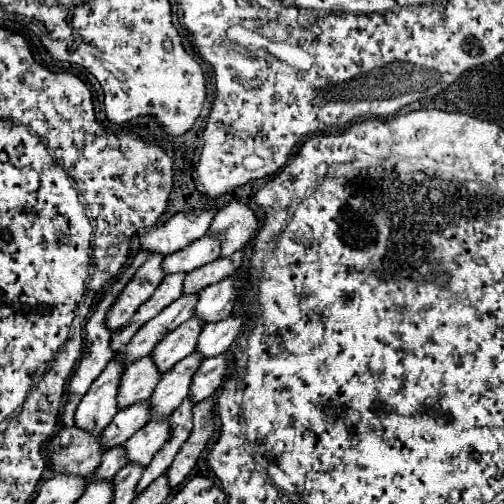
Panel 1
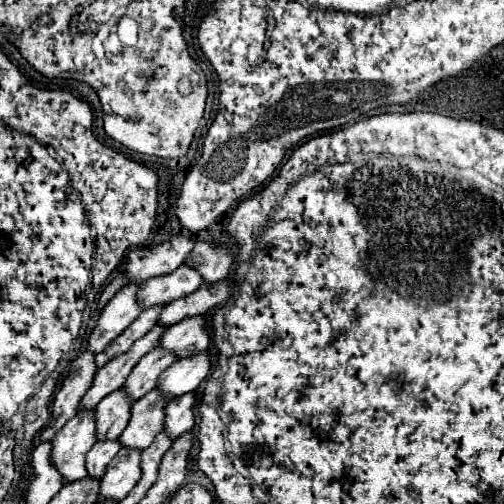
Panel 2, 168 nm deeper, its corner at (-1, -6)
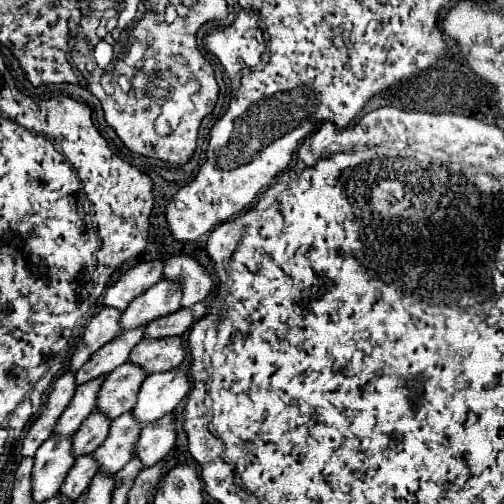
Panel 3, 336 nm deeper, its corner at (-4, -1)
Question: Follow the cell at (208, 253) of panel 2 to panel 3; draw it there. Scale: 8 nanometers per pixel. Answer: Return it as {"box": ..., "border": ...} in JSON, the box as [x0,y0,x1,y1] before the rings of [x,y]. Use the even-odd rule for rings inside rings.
{"box":[164,254,214,308],"border":[[[178,254],[168,258],[164,266],[164,278],[182,284],[182,292],[184,292],[182,308],[194,306],[196,302],[204,300],[214,286],[210,272],[198,262],[198,258],[188,254]]]}

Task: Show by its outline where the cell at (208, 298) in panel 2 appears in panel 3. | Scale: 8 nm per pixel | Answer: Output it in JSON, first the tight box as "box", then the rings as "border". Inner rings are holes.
{"box":[144,302,208,338],"border":[[[198,302],[190,308],[180,308],[174,314],[160,316],[146,326],[144,338],[166,338],[166,336],[182,336],[186,334],[204,314],[208,312],[208,306],[204,302]]]}

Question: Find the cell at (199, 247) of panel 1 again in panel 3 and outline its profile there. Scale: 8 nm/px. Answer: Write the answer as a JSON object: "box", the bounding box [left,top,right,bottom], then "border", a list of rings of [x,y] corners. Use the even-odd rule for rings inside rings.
{"box":[122,278,180,330],"border":[[[162,278],[156,286],[144,290],[144,294],[136,296],[122,314],[122,330],[136,328],[152,318],[160,318],[164,314],[172,314],[180,308],[180,284],[168,278]]]}

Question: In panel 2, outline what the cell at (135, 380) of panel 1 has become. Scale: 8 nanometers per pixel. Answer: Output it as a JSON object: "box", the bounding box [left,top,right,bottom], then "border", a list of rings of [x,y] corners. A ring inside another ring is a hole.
{"box":[95,391,131,441],"border":[[[113,391],[95,407],[95,435],[97,441],[117,439],[129,423],[131,401],[123,391]]]}

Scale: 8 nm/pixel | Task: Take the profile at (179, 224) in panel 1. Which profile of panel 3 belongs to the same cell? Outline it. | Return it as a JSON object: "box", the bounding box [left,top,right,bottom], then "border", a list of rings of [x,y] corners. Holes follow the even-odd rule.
{"box":[104,258,164,310],"border":[[[164,258],[150,260],[150,262],[138,262],[130,270],[126,270],[108,290],[104,296],[104,304],[124,310],[132,298],[142,294],[146,288],[154,286],[162,280],[164,270]]]}

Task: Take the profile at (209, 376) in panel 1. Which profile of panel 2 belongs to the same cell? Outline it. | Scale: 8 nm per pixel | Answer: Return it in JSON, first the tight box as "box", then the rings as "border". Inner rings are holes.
{"box":[163,393,197,439],"border":[[[195,393],[181,395],[175,401],[171,401],[165,407],[165,421],[163,421],[163,433],[169,435],[169,439],[179,439],[185,431],[193,429],[195,425],[195,409],[197,397]]]}

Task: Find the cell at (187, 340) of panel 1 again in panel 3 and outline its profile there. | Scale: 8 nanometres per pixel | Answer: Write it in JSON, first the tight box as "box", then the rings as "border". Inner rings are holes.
{"box":[98,362,146,418],"border":[[[124,362],[112,370],[98,394],[98,410],[110,418],[118,418],[120,414],[132,410],[146,376],[146,370],[134,362]]]}

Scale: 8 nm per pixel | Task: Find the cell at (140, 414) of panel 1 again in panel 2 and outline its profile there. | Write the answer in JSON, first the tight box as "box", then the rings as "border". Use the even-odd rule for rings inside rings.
{"box":[85,441,121,479],"border":[[[99,441],[95,443],[87,457],[85,457],[85,467],[87,467],[87,477],[91,479],[99,479],[105,473],[105,467],[109,465],[109,461],[117,455],[117,451],[121,449],[119,441]]]}

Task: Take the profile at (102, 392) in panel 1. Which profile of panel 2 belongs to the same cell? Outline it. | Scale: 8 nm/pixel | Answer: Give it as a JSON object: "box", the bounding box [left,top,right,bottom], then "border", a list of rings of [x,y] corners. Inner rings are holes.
{"box":[53,411,95,485],"border":[[[81,411],[57,431],[53,437],[53,467],[65,479],[63,485],[69,485],[77,479],[83,479],[85,473],[85,453],[95,445],[95,415],[93,411]]]}

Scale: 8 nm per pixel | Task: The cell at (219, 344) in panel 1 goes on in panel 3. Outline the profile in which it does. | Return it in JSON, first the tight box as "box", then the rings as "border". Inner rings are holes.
{"box":[132,368,190,424],"border":[[[182,368],[150,374],[140,388],[138,402],[132,412],[142,424],[148,424],[172,412],[182,402],[182,398],[188,396],[190,388],[188,372]]]}

